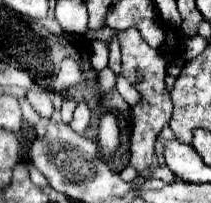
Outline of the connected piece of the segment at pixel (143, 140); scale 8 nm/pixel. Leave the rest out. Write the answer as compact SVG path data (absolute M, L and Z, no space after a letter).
M101 28L95 32L87 32L89 40L103 40L109 42L111 38L119 38L121 42L121 74L129 80L129 84L139 92L139 102L133 106L133 134L131 134L131 164L137 168L137 172L149 168L153 162L153 146L163 130L163 126L169 124L171 118L171 98L165 86L165 58L161 56L159 50L153 50L137 32L137 28L127 28L127 30L111 30L111 28Z

